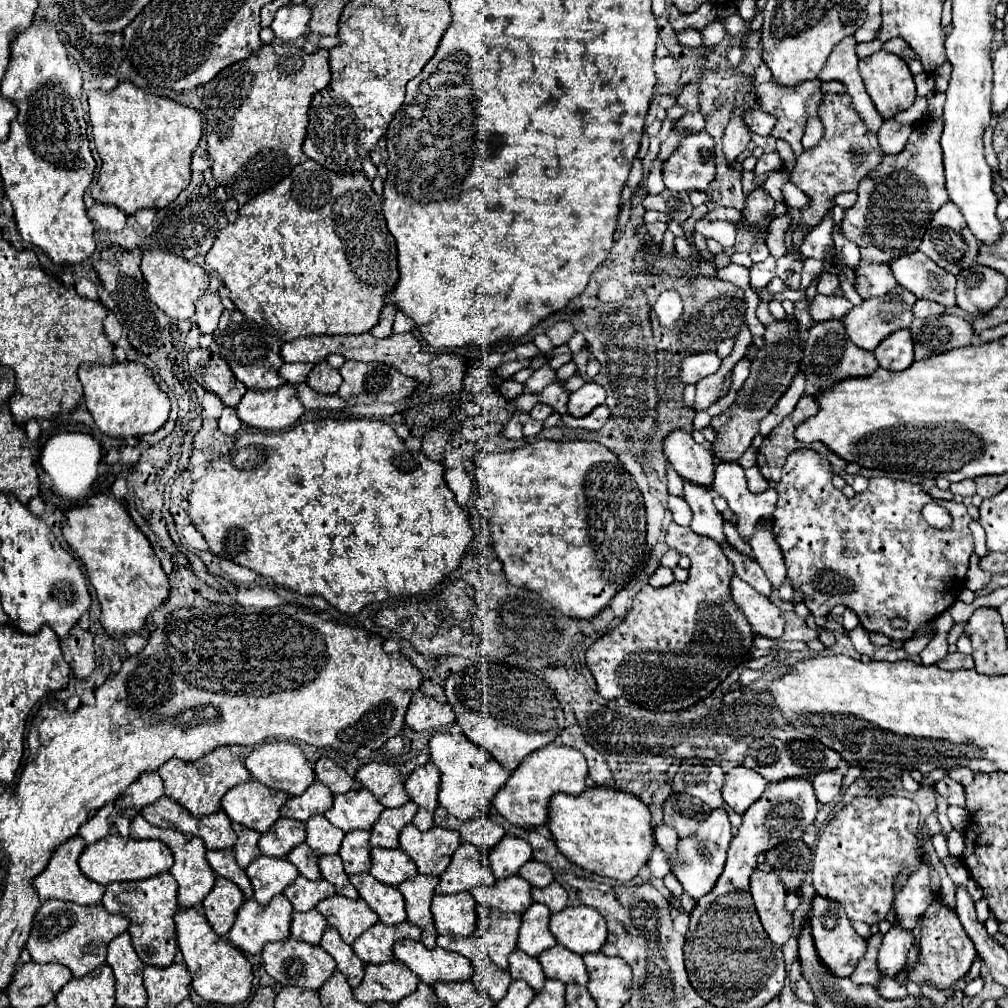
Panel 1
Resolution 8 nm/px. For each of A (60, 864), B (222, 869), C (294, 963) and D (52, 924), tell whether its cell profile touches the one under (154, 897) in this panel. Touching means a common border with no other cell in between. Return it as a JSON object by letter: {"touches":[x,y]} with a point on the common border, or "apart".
{"A":{"touches":[102,894]},"B":"apart","C":"apart","D":{"touches":[117,913]}}

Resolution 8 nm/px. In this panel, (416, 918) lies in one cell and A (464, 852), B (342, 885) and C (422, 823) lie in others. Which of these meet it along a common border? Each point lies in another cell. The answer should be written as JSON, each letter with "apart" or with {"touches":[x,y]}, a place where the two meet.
{"A":{"touches":[437,885]},"B":"apart","C":"apart"}

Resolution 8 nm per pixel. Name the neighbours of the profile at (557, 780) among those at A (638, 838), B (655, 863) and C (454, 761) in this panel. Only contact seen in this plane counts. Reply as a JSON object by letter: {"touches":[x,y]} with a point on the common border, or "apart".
{"A":{"touches":[564,793]},"B":"apart","C":{"touches":[500,789]}}

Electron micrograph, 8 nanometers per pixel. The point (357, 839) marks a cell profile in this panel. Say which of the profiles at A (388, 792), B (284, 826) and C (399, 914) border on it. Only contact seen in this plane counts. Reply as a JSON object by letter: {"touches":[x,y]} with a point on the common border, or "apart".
{"A":"apart","B":"apart","C":{"touches":[358,873]}}

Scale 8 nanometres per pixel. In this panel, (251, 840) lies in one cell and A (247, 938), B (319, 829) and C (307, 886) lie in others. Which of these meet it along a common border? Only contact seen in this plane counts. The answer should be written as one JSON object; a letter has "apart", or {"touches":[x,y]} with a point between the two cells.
{"A":"apart","B":"apart","C":"apart"}

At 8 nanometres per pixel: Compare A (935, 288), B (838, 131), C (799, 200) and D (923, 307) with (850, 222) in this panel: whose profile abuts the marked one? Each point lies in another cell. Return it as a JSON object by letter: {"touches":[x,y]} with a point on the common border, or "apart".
{"A":{"touches":[902,255]},"B":{"touches":[868,174]},"C":"apart","D":"apart"}

